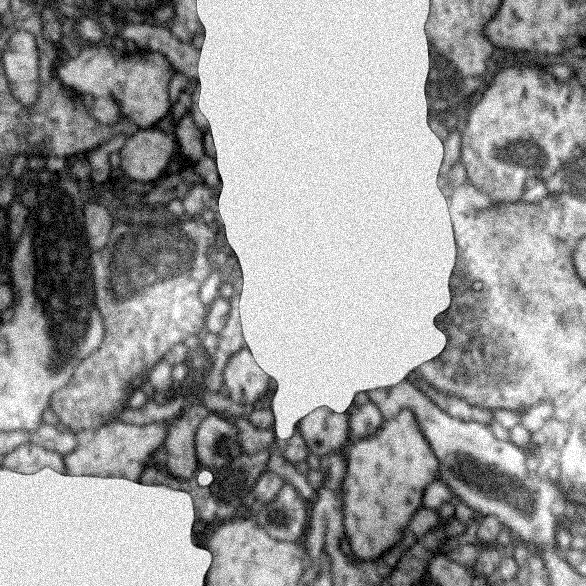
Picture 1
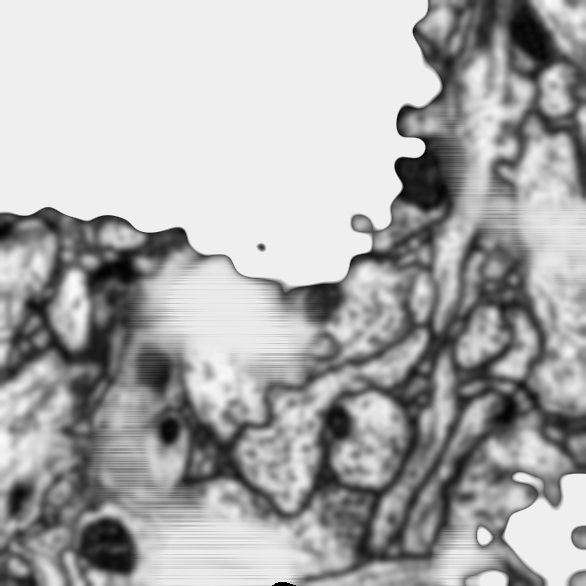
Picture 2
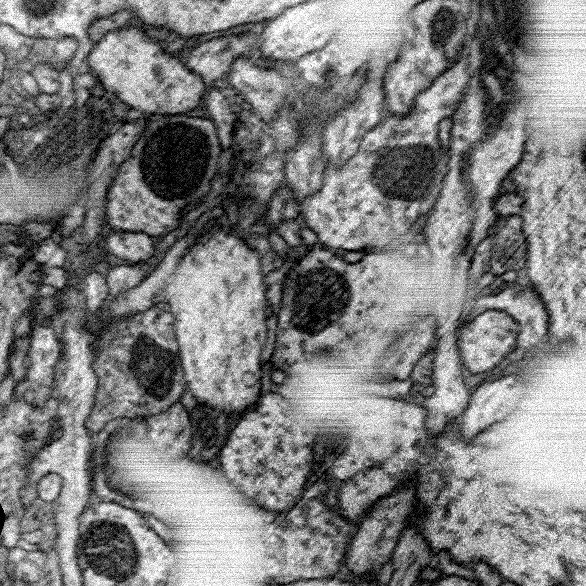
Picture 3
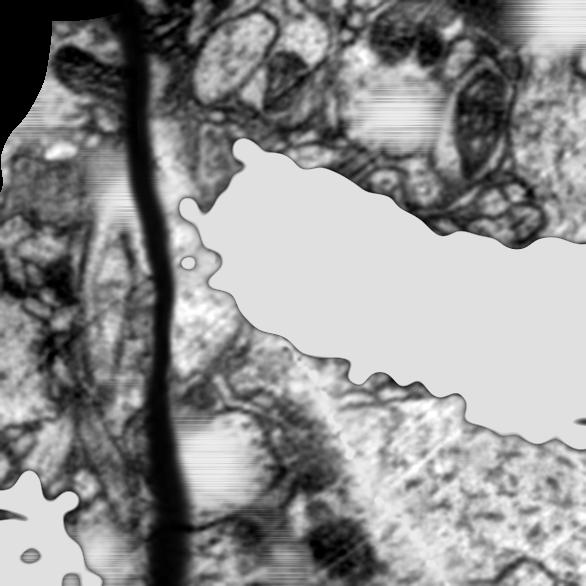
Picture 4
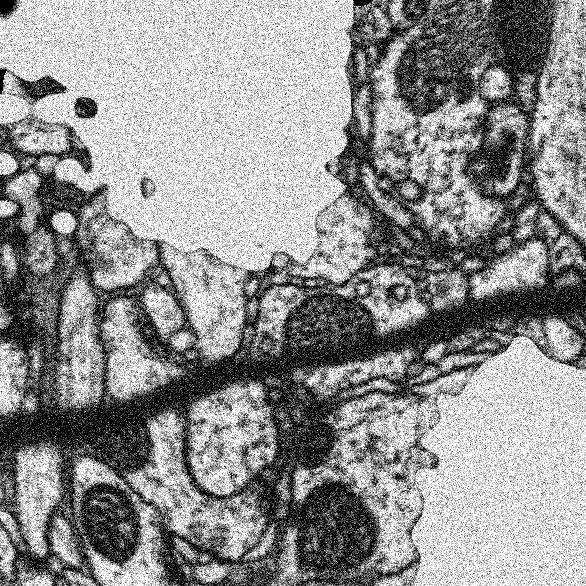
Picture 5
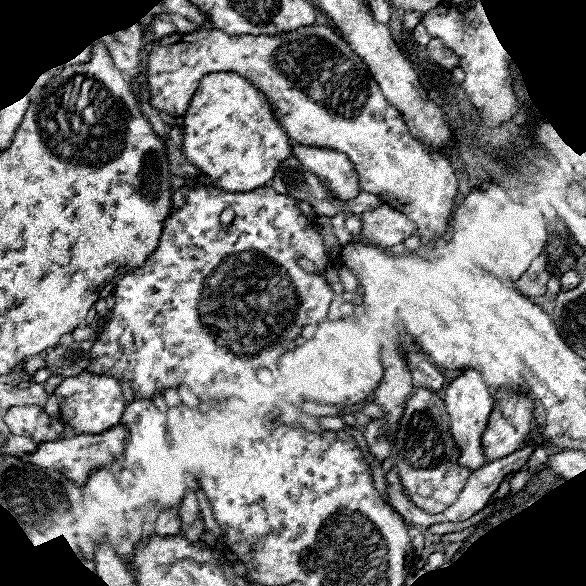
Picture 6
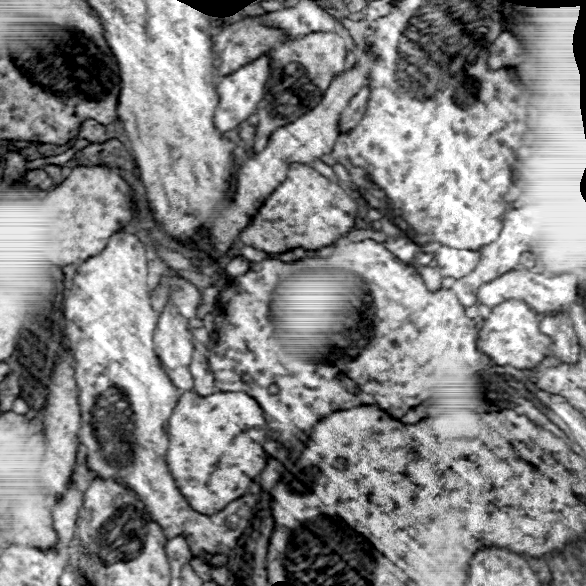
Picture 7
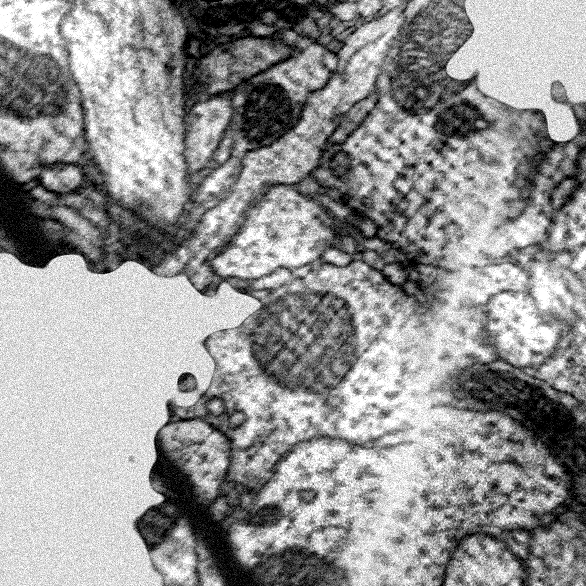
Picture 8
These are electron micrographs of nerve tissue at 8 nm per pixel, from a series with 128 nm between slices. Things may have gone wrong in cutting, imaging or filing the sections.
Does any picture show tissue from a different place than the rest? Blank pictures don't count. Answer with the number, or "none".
1

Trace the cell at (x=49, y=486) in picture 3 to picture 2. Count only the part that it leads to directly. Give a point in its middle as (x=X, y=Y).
(x=63, y=490)

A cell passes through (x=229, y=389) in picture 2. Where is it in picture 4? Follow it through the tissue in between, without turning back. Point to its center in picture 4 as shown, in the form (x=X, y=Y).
(x=172, y=221)

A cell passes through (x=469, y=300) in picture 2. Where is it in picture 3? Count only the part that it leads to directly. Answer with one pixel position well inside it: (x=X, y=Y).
(x=481, y=265)

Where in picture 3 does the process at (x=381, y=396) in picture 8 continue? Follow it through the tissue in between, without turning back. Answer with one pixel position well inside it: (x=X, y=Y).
(x=356, y=311)

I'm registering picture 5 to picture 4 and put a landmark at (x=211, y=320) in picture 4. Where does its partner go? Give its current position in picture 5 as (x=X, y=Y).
(x=233, y=341)

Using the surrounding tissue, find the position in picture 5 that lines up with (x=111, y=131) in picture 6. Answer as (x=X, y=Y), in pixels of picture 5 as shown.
(x=312, y=511)

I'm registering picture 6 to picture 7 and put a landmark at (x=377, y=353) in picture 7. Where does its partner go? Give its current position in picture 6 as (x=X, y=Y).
(x=180, y=308)

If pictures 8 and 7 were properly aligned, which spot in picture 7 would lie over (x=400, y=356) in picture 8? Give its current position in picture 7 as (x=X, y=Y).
(x=418, y=333)

